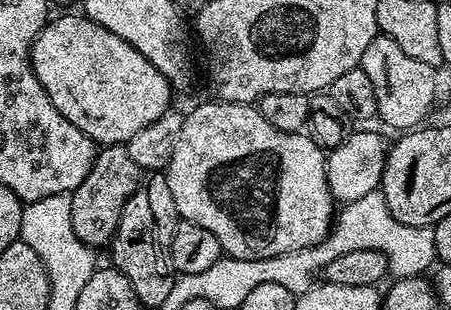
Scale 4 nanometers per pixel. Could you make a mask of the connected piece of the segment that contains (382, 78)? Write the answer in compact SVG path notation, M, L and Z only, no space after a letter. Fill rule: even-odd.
M379 35L372 39L372 43L368 43L368 51L364 51L360 67L376 90L380 121L397 131L416 129L425 122L422 120L429 115L430 108L434 105L435 66L420 63L420 59L412 59L412 55L392 43L392 39Z

